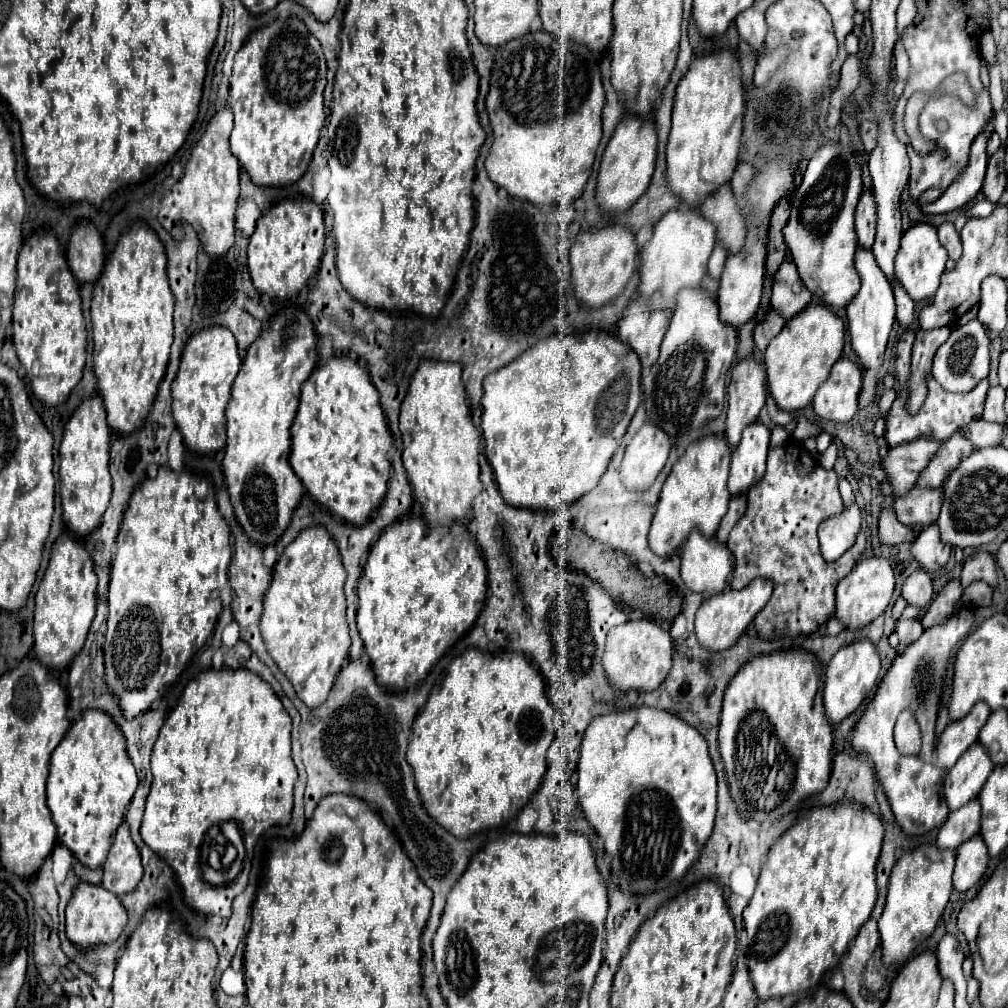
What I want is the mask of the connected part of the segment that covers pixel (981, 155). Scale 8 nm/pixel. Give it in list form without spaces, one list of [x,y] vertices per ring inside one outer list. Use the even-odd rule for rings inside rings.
[[[988,123],[984,133],[980,133],[970,147],[968,165],[960,171],[958,179],[954,179],[954,183],[946,191],[942,191],[942,195],[934,203],[920,205],[924,213],[930,213],[930,215],[950,213],[954,209],[964,207],[968,201],[972,201],[978,195],[982,181],[984,181],[984,173],[986,173],[986,163],[988,163],[986,141],[992,131],[994,131],[994,125]]]

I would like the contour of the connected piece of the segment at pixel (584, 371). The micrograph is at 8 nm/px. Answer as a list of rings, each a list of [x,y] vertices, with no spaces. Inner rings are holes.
[[[590,329],[590,331],[578,333],[578,335],[546,337],[546,339],[538,341],[534,347],[530,347],[530,351],[524,351],[522,357],[500,367],[498,371],[486,375],[484,395],[482,395],[484,413],[482,413],[480,427],[482,427],[484,443],[486,443],[484,455],[494,469],[498,491],[504,497],[504,501],[510,503],[512,507],[524,507],[524,509],[564,509],[564,507],[572,505],[574,501],[578,501],[588,491],[592,491],[598,485],[600,477],[604,475],[612,455],[616,453],[638,403],[640,403],[640,361],[634,355],[634,351],[630,347],[626,347],[626,343],[622,343],[614,333],[608,333],[602,329]]]

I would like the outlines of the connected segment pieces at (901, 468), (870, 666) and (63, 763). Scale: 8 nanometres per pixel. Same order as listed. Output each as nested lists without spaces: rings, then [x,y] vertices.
[[[928,437],[908,441],[888,449],[886,457],[880,461],[882,469],[888,473],[890,485],[894,489],[894,497],[906,497],[910,487],[916,485],[920,471],[930,461],[930,455],[938,451],[940,443],[930,441]]]
[[[868,639],[854,641],[842,647],[826,667],[826,681],[824,681],[824,711],[830,723],[844,721],[850,713],[854,713],[862,701],[868,697],[870,689],[876,683],[880,671],[880,657],[876,647]]]
[[[98,709],[84,711],[78,721],[74,721],[60,741],[60,745],[54,749],[50,759],[50,775],[48,775],[48,809],[52,813],[52,819],[58,827],[58,841],[72,851],[72,855],[86,867],[98,869],[104,865],[110,843],[114,839],[114,831],[122,823],[124,811],[138,787],[138,775],[136,769],[126,755],[126,739],[122,739],[122,733],[114,727],[114,721],[110,721],[110,715]]]

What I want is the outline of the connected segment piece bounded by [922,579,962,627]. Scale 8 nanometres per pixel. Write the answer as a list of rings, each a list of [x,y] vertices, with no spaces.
[[[948,581],[946,585],[944,585],[944,589],[934,597],[934,601],[928,605],[928,609],[926,609],[926,613],[924,613],[924,617],[922,617],[922,625],[924,627],[932,627],[932,625],[940,625],[940,623],[944,623],[950,615],[952,615],[952,611],[954,611],[954,605],[956,605],[956,601],[960,599],[960,595],[962,595],[962,585],[960,585],[960,581]]]

